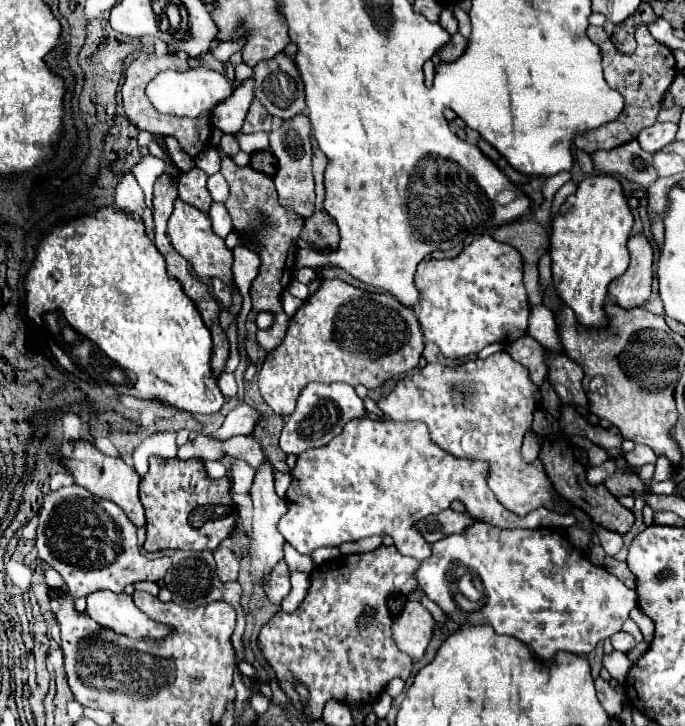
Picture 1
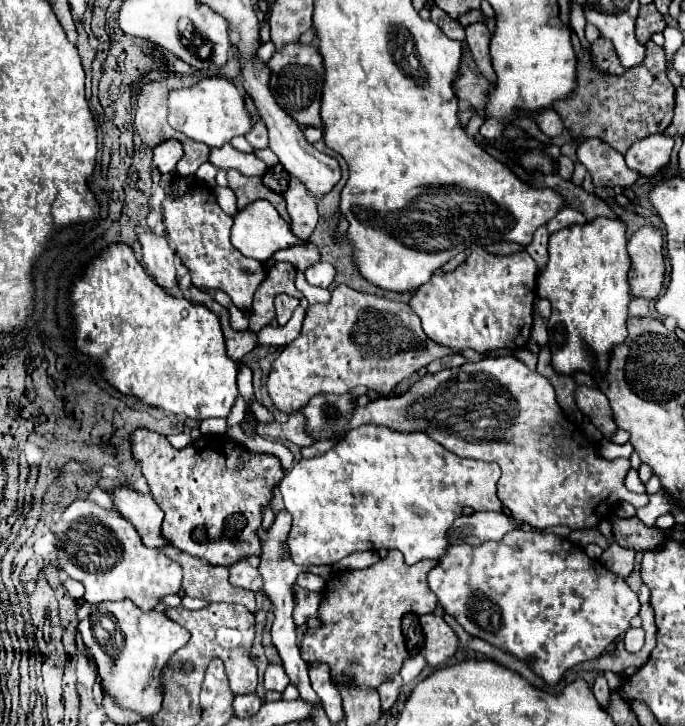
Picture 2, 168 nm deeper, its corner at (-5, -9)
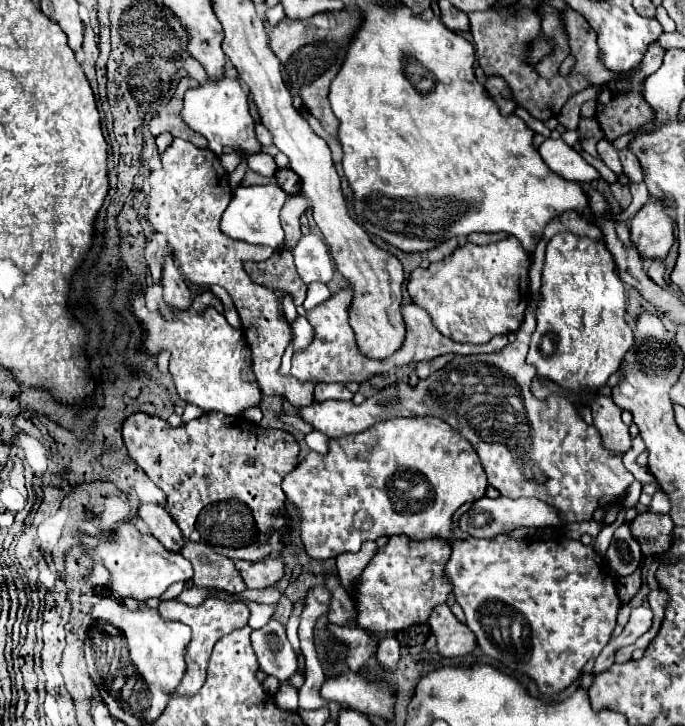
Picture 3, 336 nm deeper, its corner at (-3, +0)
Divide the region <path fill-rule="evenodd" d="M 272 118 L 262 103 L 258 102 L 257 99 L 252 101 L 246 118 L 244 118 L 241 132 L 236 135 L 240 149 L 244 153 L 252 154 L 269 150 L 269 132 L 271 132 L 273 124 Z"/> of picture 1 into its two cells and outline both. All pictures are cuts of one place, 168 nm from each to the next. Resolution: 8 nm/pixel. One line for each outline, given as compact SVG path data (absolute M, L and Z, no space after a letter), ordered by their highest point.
M257 99L252 101L250 104L246 118L241 127L241 133L251 134L257 132L266 132L269 134L272 127L272 116L268 113L268 110L262 106L262 103L258 102Z
M239 132L236 136L240 149L244 151L244 153L252 154L262 150L269 150L270 140L269 134L266 134L266 132L251 134Z

